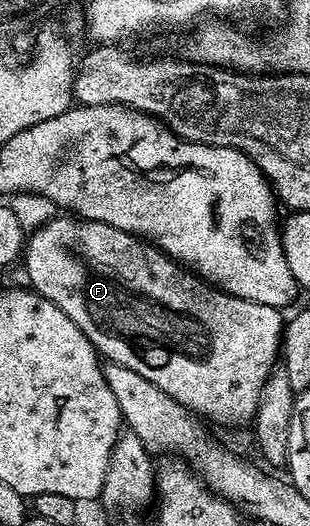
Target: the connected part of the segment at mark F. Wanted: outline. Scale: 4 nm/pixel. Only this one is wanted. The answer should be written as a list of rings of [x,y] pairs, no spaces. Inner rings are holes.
[[[58,214],[46,224],[29,233],[24,245],[25,260],[26,276],[30,279],[29,287],[33,291],[39,292],[44,298],[51,300],[56,306],[60,306],[60,310],[64,310],[64,314],[68,314],[68,318],[72,318],[72,322],[76,322],[76,326],[80,326],[82,333],[93,342],[95,348],[109,363],[128,366],[128,370],[136,370],[136,374],[148,378],[148,382],[160,386],[160,390],[164,390],[164,394],[176,398],[176,402],[180,402],[199,417],[207,416],[208,419],[215,420],[218,424],[249,425],[253,421],[260,390],[264,390],[264,382],[270,377],[270,373],[275,371],[280,360],[284,316],[279,309],[221,292],[213,284],[207,284],[205,280],[195,276],[178,261],[171,260],[166,253],[161,252],[153,244],[133,236],[131,232],[116,230],[104,222],[75,218],[70,214]]]

